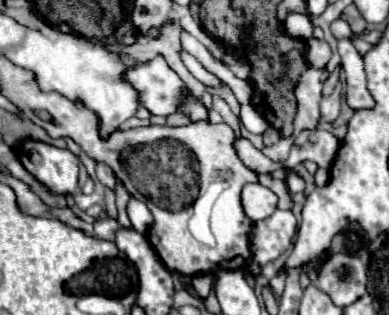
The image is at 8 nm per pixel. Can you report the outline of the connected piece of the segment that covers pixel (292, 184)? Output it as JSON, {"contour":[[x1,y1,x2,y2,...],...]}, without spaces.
{"contour":[[286,170,286,184,292,194,304,192,304,188,306,188,306,182,302,180,302,176,296,170]]}

